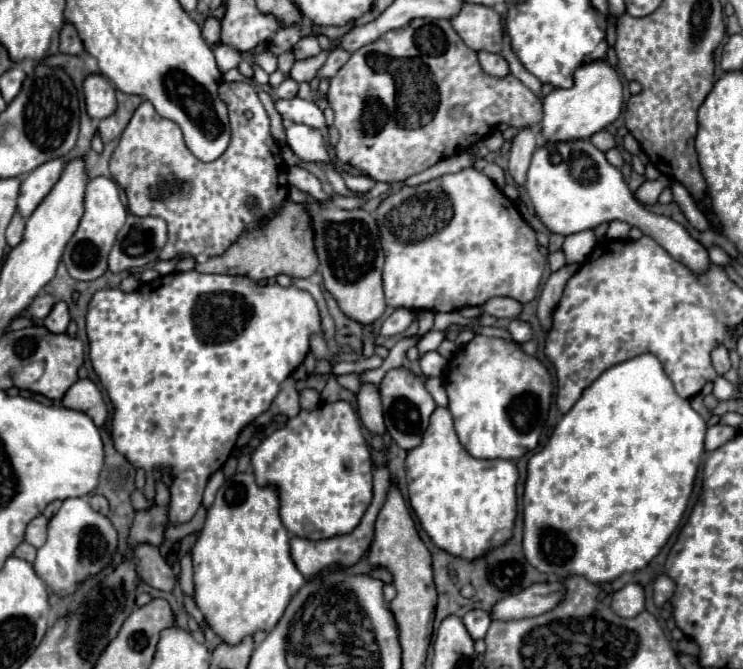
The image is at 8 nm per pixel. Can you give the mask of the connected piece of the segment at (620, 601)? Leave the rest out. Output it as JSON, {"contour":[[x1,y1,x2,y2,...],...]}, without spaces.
{"contour":[[635,583,619,589,611,601,611,609,619,617,635,617,637,613,643,611,643,605,645,605,645,593]]}

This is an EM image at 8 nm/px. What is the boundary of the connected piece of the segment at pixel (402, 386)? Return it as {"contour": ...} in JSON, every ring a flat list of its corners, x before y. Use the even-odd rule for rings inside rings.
{"contour":[[403,367,391,369,383,377,383,381,379,385,379,393,381,393,381,401,383,401,387,431,391,433,393,441,399,447,407,449,407,451,411,451,417,445,421,445,423,433,429,427,429,419,433,415,433,409,437,407,435,401,433,401,433,397,427,393,425,385,421,383,421,379,417,375,413,375,411,371,403,369]]}

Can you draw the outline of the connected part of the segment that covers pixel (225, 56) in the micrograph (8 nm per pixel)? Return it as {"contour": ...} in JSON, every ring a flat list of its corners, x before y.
{"contour":[[217,43,213,47,213,53,215,53,215,59,217,59,217,67,221,69,221,73,233,69,233,67,239,67,239,63,243,61,241,53,225,43]]}

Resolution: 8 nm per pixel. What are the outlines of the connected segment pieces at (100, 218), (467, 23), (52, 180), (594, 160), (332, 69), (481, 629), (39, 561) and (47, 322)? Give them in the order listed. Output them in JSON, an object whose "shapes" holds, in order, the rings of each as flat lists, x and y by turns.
{"shapes":[[[107,177,91,179,85,191,85,215,63,253,63,263,73,279,93,281,107,271,107,255,113,247,113,241,119,229,125,225,125,217,127,217,127,211,123,209,123,203,119,199,117,183]],[[465,3,451,23,469,49,501,53,501,25,495,9]],[[61,159,47,161,45,165,39,165,33,169,33,173,27,173,19,187,19,199,17,199,17,213,27,219,35,207,43,201,43,197,51,191,51,187,57,183,59,175,63,171]],[[579,139,579,141,571,141,571,143,547,143,541,145,535,153,533,153,533,161,531,167,527,171,527,181,525,181,525,189,531,197,531,203,535,207,537,217,543,221,543,225,551,231,551,233,559,233,559,235,573,235,573,233,581,233,587,229,595,229,601,223,611,223,611,221,625,221,629,225,639,227,645,235,653,237,673,259,677,259,679,263,687,265,689,269,703,273,709,267,709,257,707,257,707,249,695,241,683,225,675,223,669,217,661,217,661,215,653,215,647,209,643,209,643,205,635,199,635,195,631,193,627,181,623,179,623,173,613,167,607,159,605,153,599,151,589,139]],[[335,47,335,49,331,51,327,63,319,69,317,75,319,75,319,77,333,77,333,75,345,65,345,61,349,61,349,57,351,57,351,53,349,53,347,49,343,49,343,47]],[[473,609,463,617,463,623,469,631,469,635,477,641,477,639,485,639,485,633,491,625,491,615,483,609]],[[65,499,61,509,49,519,47,541,37,549,35,571,37,575,59,595,67,595,75,585,89,575,99,573,113,557,117,549,117,531,111,521,93,511,85,499]],[[57,301,51,309,51,313,43,319,43,325,51,331,51,333,65,333,67,325,69,325,69,307,65,301]]]}

